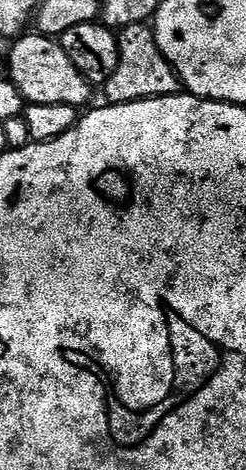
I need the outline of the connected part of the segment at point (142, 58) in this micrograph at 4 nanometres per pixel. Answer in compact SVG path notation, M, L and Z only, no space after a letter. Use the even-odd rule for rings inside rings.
M151 24L135 25L119 30L118 33L118 67L114 67L114 75L102 87L102 93L105 93L107 104L125 105L131 101L145 101L155 97L175 97L181 92L182 82L177 73L172 70L172 65L162 55L162 51L156 42L156 30Z

